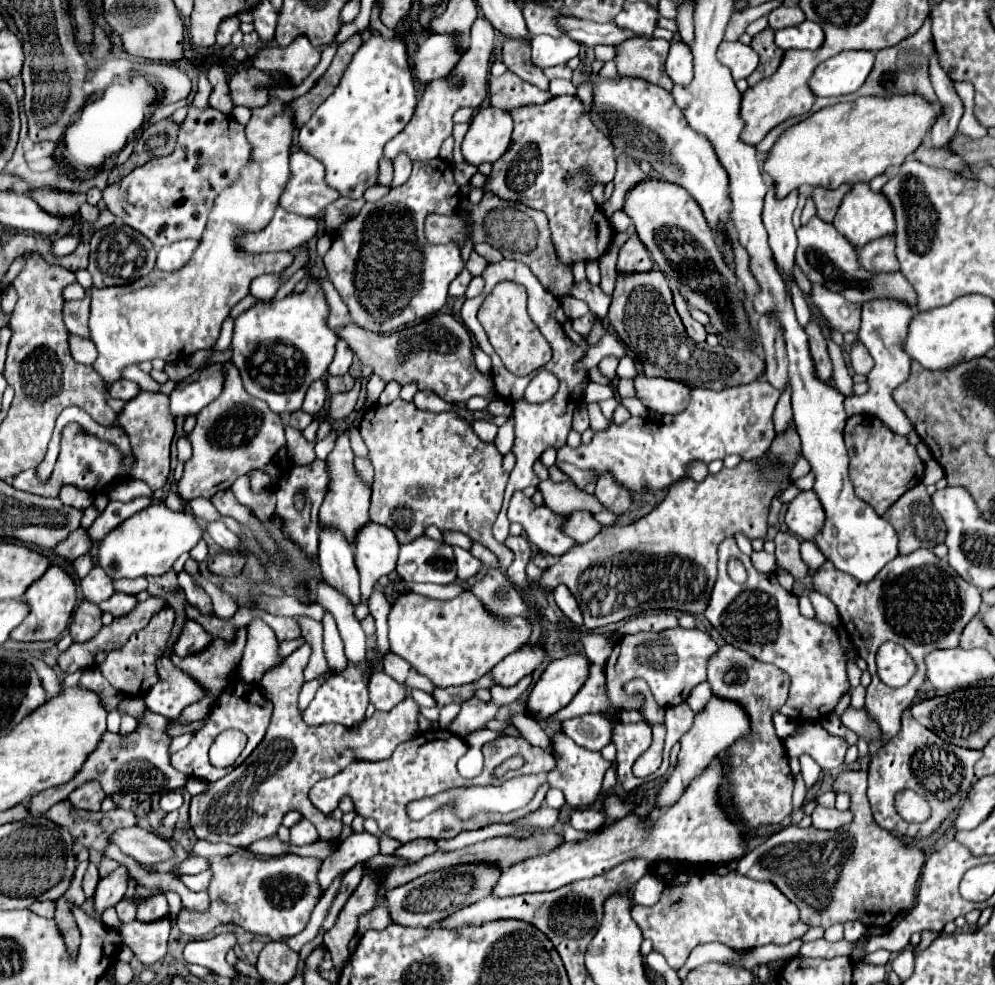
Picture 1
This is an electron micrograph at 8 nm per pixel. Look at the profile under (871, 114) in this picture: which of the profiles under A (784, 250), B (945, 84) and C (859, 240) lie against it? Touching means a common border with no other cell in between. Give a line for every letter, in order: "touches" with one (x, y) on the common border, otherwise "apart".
A: touches (785, 196)
B: touches (934, 121)
C: touches (860, 183)

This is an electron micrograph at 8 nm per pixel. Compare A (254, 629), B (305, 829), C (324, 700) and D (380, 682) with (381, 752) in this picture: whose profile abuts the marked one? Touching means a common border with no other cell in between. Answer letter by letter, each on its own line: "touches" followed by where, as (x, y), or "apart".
A: touches (270, 669)
B: touches (314, 826)
C: touches (334, 723)
D: touches (394, 705)

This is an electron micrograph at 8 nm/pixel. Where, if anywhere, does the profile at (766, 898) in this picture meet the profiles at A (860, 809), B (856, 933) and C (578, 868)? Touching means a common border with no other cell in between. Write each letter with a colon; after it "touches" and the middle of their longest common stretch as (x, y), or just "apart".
A: touches (779, 891)
B: apart
C: touches (672, 862)

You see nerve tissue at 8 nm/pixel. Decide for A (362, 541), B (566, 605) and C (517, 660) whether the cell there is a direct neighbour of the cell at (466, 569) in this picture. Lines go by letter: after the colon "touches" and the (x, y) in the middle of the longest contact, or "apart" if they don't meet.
A: apart
B: apart
C: apart

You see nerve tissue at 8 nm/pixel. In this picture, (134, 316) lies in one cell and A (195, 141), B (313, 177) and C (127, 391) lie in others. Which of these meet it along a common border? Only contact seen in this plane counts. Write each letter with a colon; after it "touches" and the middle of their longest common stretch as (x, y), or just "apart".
A: touches (232, 183)
B: touches (288, 179)
C: touches (115, 381)

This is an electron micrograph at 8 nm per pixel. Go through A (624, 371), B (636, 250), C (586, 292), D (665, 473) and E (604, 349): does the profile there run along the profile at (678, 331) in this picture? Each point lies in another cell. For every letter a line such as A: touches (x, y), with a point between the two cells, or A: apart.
A: touches (637, 361)
B: touches (635, 271)
C: touches (608, 307)
D: touches (726, 387)
E: touches (621, 341)

